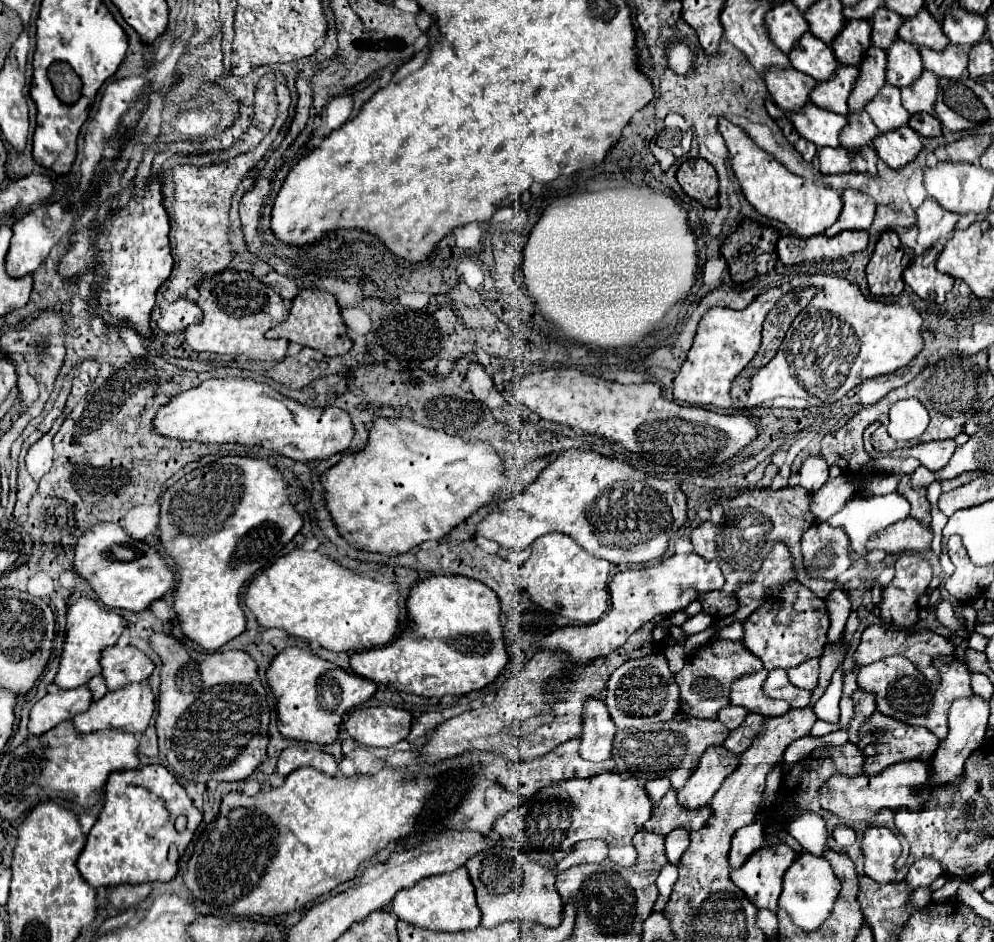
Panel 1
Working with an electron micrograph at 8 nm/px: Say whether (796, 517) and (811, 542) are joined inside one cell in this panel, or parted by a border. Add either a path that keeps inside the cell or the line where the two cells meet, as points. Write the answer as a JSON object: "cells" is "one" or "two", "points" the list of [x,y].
{"cells":"two","points":[[816,521],[802,535],[800,541],[803,564],[810,577],[835,581]]}

